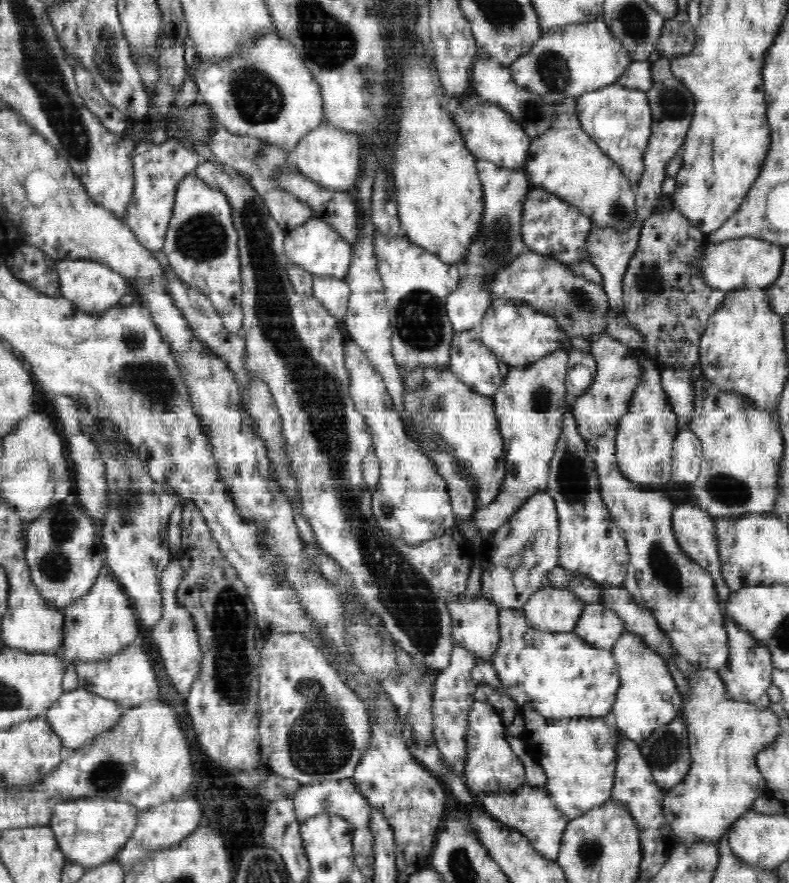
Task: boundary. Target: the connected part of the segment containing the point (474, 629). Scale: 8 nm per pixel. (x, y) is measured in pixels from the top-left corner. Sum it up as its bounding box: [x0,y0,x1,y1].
[448,592,500,661]

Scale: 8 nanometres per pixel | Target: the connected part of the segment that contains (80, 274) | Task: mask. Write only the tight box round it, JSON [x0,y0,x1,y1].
[57,258,131,315]

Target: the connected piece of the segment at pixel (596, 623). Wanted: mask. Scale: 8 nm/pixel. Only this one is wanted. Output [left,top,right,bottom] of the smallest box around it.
[574,602,626,651]

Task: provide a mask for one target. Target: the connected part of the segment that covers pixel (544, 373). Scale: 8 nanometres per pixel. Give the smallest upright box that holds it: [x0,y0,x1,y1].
[472,348,569,539]

